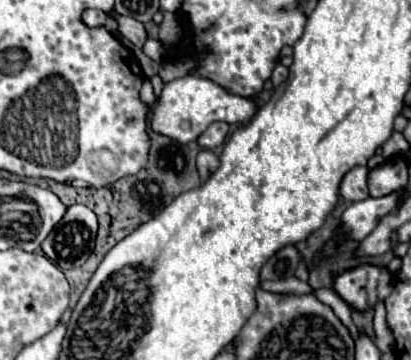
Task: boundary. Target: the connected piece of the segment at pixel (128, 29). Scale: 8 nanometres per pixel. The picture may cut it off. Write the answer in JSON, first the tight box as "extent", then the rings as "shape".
{"extent":[117,16,147,48],"shape":[[[117,16],[117,26],[121,36],[125,36],[129,42],[133,42],[137,48],[143,46],[143,42],[147,40],[147,32],[143,28],[143,24],[135,18],[127,18],[127,16]]]}

